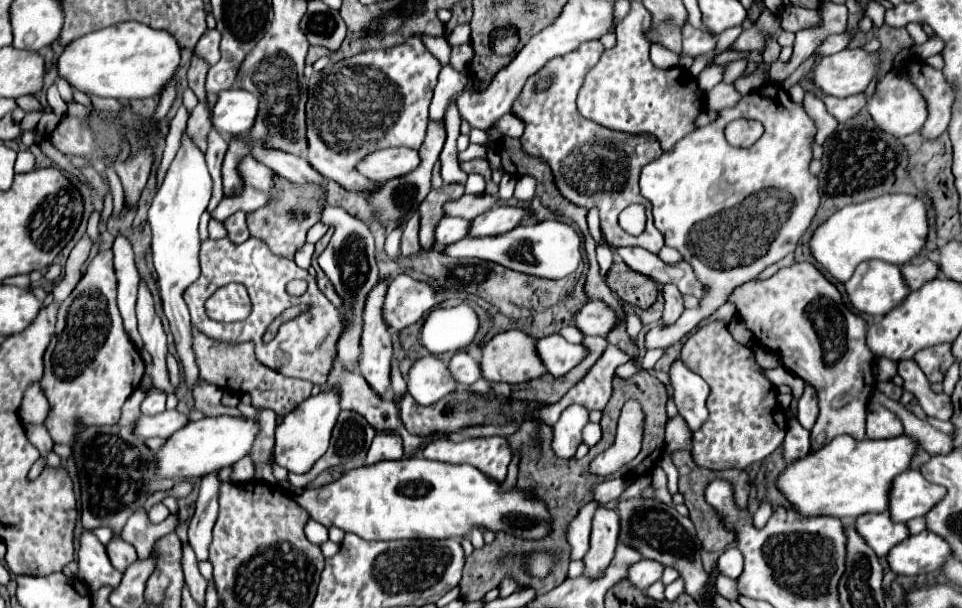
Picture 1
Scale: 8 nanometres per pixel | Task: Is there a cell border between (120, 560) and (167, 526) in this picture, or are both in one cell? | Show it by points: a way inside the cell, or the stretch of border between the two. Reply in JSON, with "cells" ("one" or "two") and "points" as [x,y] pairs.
{"cells":"two","points":[[120,537],[122,537],[125,541],[128,541],[130,544],[132,544],[132,546],[136,549],[137,557]]}

